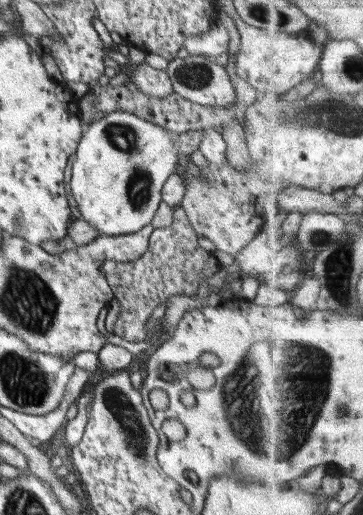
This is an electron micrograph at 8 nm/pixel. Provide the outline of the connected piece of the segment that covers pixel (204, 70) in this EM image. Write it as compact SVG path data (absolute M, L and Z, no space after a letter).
M191 55L175 58L168 63L166 70L169 73L174 92L183 99L193 101L201 106L226 108L233 106L235 92L229 74L215 59L208 56Z

